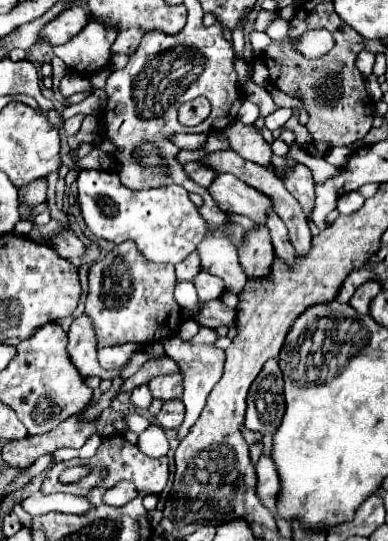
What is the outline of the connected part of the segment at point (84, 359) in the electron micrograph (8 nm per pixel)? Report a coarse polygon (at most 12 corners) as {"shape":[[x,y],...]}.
{"shape":[[78,317],[68,329],[68,359],[86,377],[114,379],[97,360],[91,321]]}

